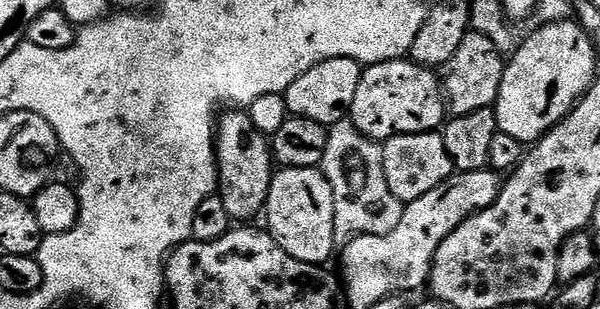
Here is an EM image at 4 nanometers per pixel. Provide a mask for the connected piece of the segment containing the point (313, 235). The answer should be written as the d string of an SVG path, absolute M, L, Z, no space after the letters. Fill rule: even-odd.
M280 168L272 175L266 215L266 229L294 260L320 266L338 245L334 228L334 192L320 168Z

